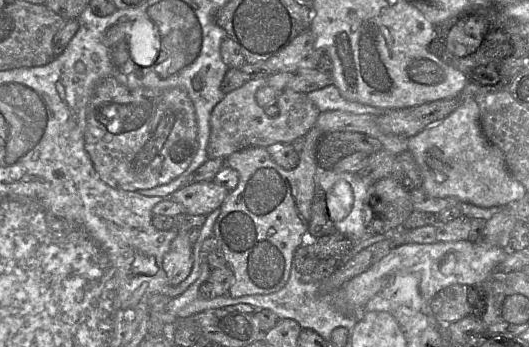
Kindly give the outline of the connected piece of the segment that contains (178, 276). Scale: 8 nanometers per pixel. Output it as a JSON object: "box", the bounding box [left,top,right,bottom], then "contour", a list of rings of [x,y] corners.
{"box":[163,231,193,285],"contour":[[[178,231],[169,251],[163,259],[163,268],[171,285],[178,285],[190,274],[193,252],[188,240],[188,232]]]}

